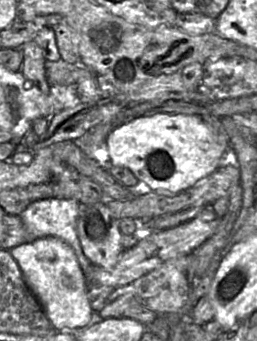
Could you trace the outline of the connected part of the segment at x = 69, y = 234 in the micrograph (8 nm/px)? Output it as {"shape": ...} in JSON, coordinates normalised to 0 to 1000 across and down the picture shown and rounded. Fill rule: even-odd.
{"shape":[[[171,581],[117,595],[74,630],[125,704],[214,692],[265,713],[292,736],[346,836],[358,774],[331,751],[300,677],[311,595],[265,581]]]}

